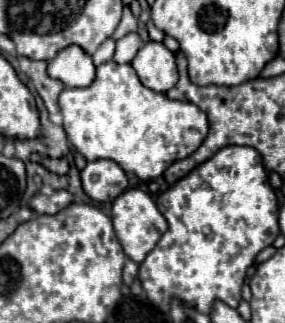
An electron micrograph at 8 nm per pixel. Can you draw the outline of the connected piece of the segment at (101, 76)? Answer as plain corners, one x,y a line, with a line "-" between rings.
114,60
96,68
96,80
88,88
64,88
60,94
60,112
64,116
68,140
86,160
114,160
120,168
134,172
140,180
154,180
162,176
172,162
190,156
202,144
202,140
206,140
210,126
208,116
196,104
170,100
166,94
142,86
130,64
120,66

